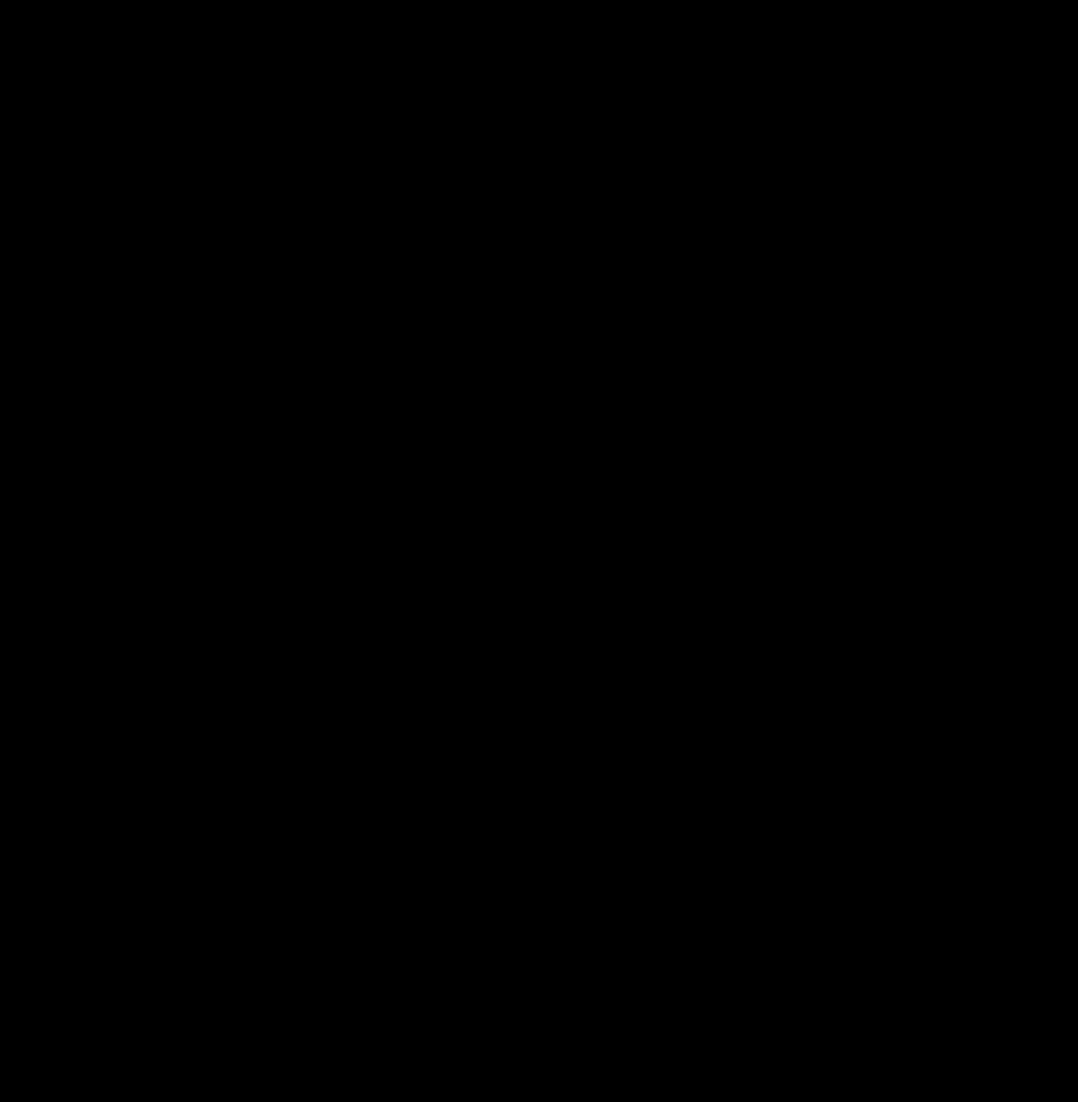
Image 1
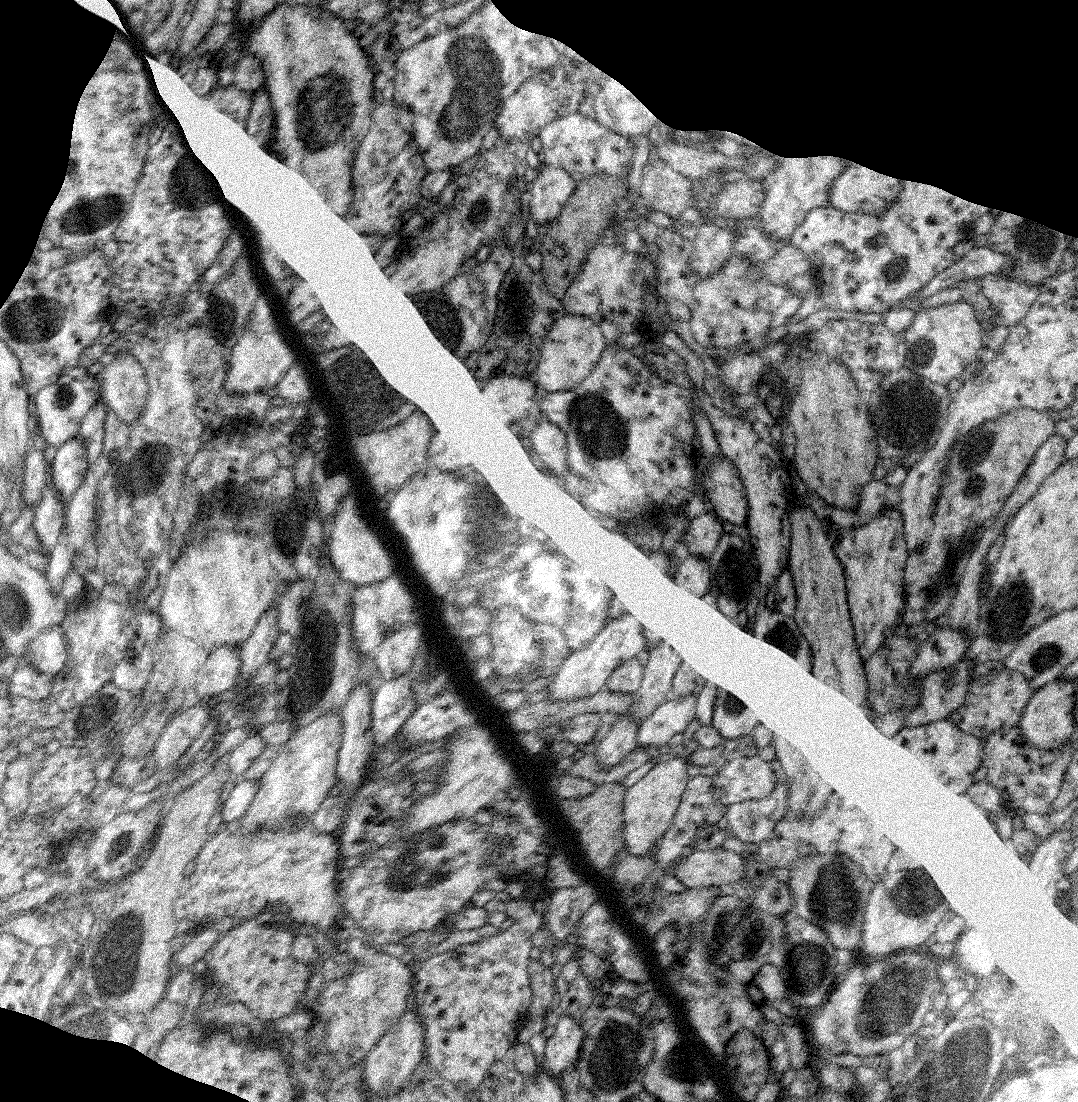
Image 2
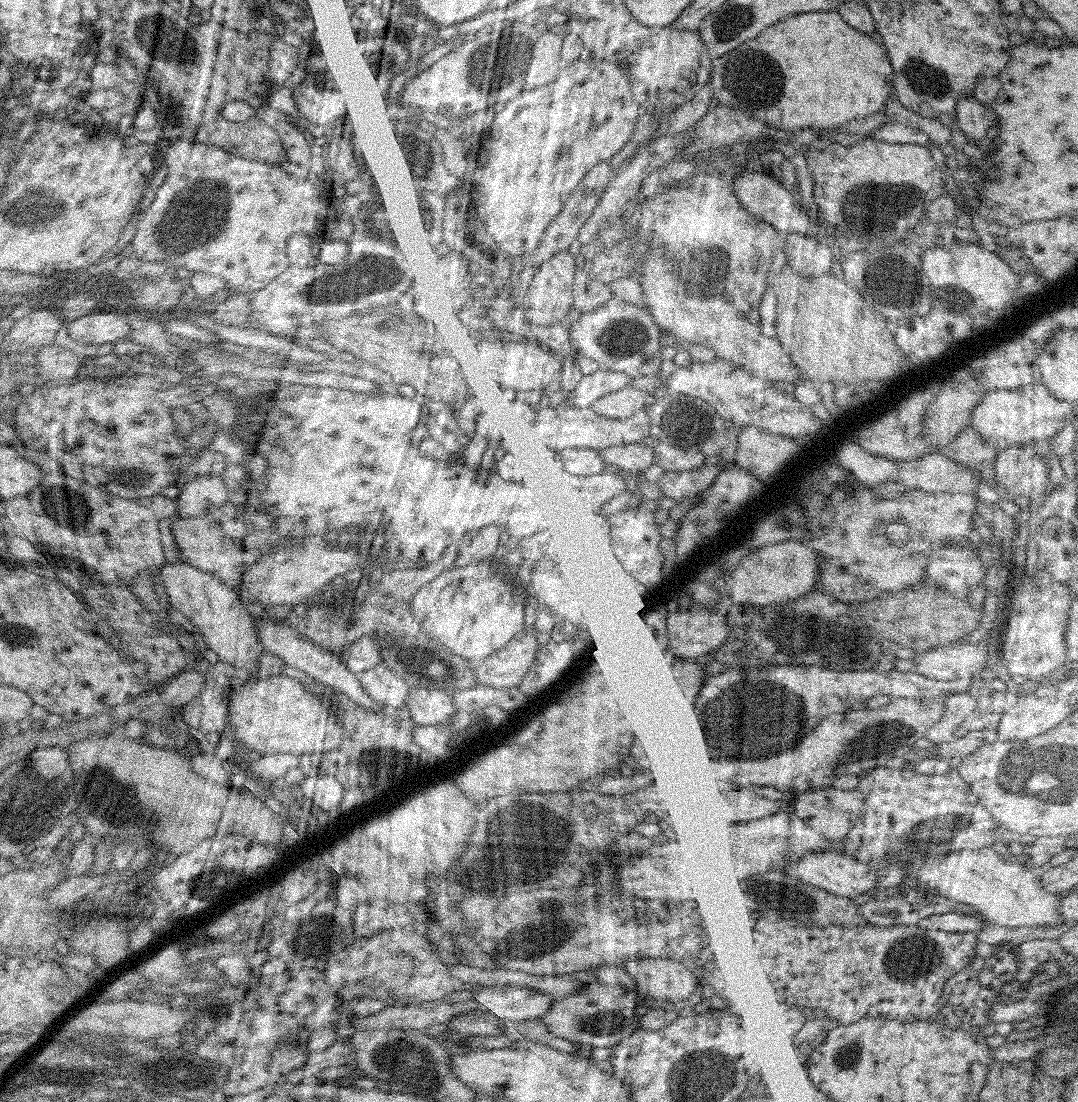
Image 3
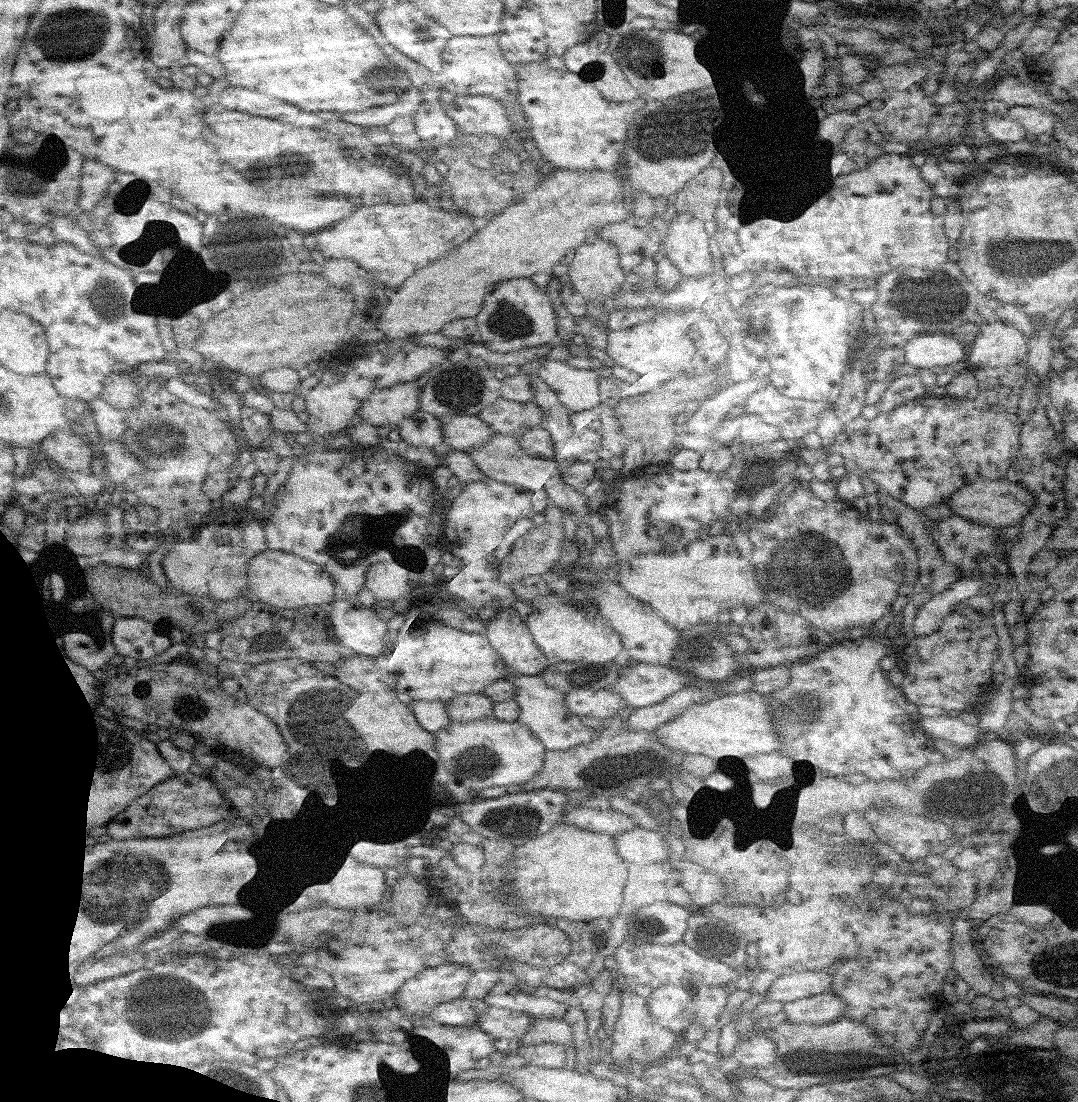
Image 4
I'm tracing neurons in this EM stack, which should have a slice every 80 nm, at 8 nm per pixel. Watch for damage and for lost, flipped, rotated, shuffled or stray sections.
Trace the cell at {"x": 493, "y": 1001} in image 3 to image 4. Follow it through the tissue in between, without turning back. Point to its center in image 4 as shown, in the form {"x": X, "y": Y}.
{"x": 499, "y": 1023}

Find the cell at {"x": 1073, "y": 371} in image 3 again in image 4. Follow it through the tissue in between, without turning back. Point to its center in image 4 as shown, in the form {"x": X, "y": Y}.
{"x": 17, "y": 342}

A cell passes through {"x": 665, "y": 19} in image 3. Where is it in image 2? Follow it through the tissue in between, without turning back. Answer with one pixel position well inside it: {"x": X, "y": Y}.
{"x": 1047, "y": 721}

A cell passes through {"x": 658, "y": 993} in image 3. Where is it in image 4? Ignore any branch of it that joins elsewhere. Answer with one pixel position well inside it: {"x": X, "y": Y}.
{"x": 448, "y": 981}

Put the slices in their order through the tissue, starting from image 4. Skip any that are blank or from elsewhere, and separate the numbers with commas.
4, 2, 3

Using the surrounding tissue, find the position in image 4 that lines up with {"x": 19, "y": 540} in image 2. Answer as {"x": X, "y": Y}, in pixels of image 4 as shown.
{"x": 593, "y": 1059}

